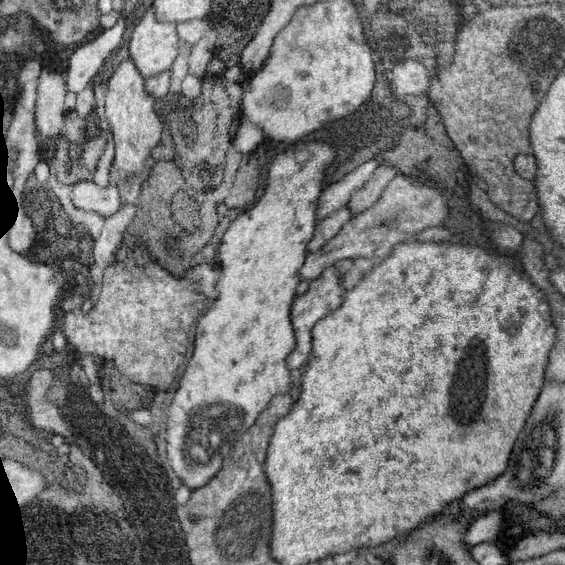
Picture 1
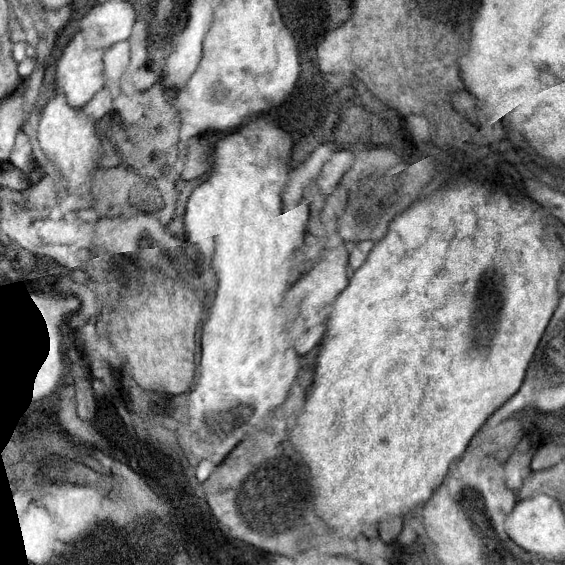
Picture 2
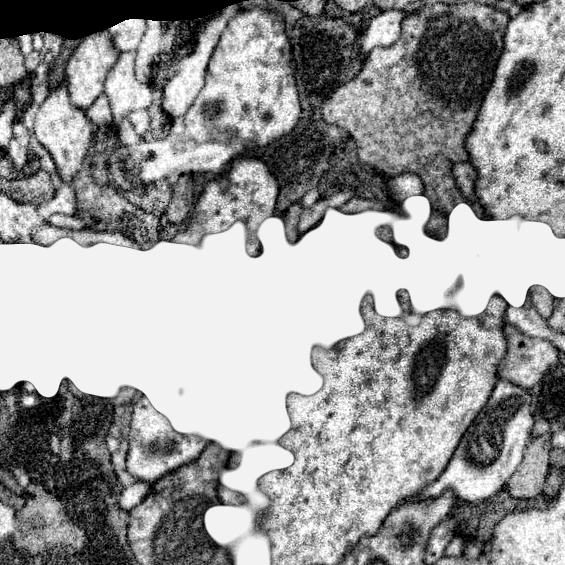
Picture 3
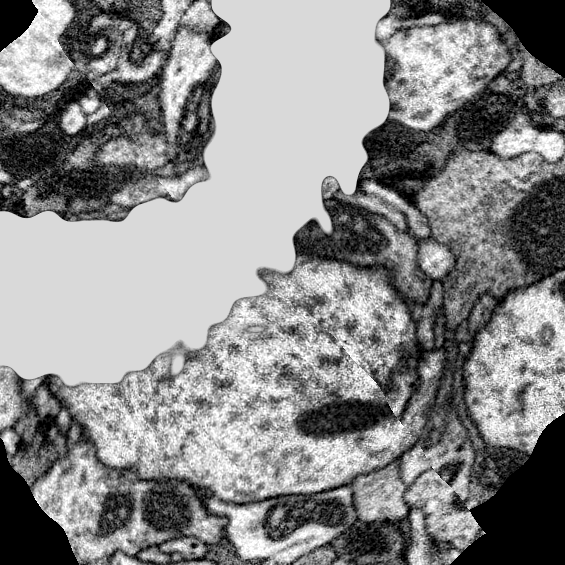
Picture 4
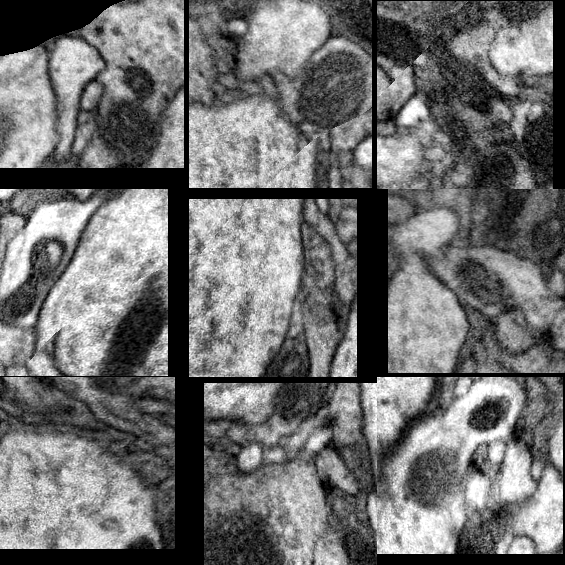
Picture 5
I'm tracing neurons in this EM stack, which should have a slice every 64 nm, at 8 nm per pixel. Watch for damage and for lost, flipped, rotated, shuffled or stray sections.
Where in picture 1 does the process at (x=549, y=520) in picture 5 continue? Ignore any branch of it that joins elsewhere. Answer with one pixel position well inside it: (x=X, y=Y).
(x=154, y=46)

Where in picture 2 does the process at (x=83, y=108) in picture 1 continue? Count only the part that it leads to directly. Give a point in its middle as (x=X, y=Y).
(x=21, y=157)

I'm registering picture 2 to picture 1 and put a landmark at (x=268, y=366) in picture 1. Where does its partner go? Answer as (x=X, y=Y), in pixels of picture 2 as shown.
(x=278, y=356)

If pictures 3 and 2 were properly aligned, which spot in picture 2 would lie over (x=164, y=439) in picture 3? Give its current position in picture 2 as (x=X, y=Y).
(x=229, y=416)

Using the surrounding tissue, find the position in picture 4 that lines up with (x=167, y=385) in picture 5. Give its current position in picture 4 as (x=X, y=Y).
(x=406, y=345)

